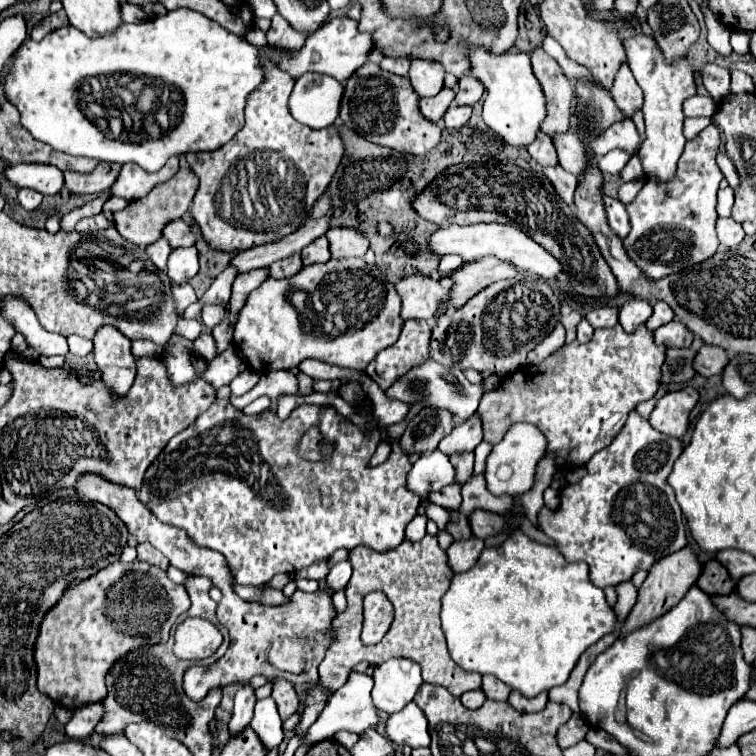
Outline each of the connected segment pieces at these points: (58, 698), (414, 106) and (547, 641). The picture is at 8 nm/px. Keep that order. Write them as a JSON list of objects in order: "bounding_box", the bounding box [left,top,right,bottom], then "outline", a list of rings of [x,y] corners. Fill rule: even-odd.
[{"bounding_box":[34,560,188,710],"outline":[[[140,560],[106,566],[78,586],[66,588],[58,604],[46,612],[34,644],[38,690],[70,710],[104,700],[106,672],[116,660],[142,646],[168,642],[168,622],[188,608],[186,588],[174,584],[166,570]]]},{"bounding_box":[340,62,442,156],"outline":[[[366,62],[348,78],[344,86],[340,118],[350,130],[358,132],[368,142],[422,156],[440,144],[442,128],[422,116],[418,98],[420,96],[414,92],[408,78],[394,76],[380,70],[378,64]]]},{"bounding_box":[440,530,618,698],"outline":[[[514,530],[498,548],[484,548],[474,568],[454,574],[448,592],[442,596],[440,618],[450,656],[460,668],[492,674],[528,698],[564,684],[578,656],[618,626],[618,616],[608,606],[602,588],[590,582],[588,566],[566,562],[556,548],[530,540],[522,530]]]}]

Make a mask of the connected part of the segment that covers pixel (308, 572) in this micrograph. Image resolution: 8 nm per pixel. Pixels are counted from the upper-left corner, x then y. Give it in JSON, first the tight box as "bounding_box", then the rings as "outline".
{"bounding_box":[296,560,328,580],"outline":[[[326,560],[324,562],[316,562],[308,568],[302,568],[296,578],[310,578],[310,580],[324,580],[328,574],[328,566],[326,566]]]}

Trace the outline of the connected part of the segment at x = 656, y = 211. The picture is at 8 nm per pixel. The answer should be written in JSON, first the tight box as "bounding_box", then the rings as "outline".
{"bounding_box":[624,124,724,280],"outline":[[[710,124],[692,142],[686,142],[684,154],[678,162],[680,174],[674,180],[668,184],[654,184],[654,180],[646,180],[638,196],[626,206],[630,216],[630,234],[624,240],[624,248],[648,278],[660,280],[680,272],[688,266],[688,262],[708,260],[716,254],[720,244],[714,228],[718,220],[716,192],[724,178],[716,164],[718,152],[718,128]]]}

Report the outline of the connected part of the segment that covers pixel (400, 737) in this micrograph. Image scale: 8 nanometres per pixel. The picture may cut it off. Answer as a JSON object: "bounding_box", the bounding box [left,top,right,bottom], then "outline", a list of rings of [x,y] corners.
{"bounding_box":[386,702,430,748],"outline":[[[410,702],[404,710],[390,714],[386,720],[386,736],[396,746],[410,746],[410,748],[428,746],[430,734],[424,712],[414,702]]]}

